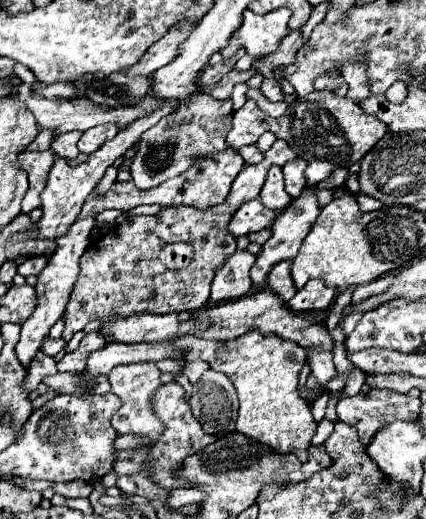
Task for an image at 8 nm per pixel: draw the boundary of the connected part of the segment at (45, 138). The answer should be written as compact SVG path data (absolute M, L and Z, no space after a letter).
M43 129L43 131L37 135L37 139L27 147L27 151L49 151L53 139L55 139L55 131Z

